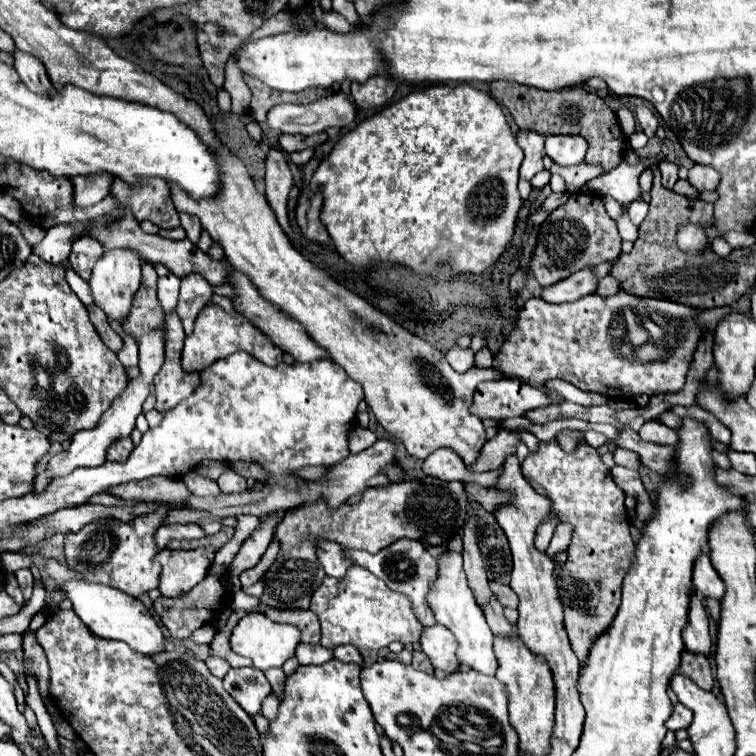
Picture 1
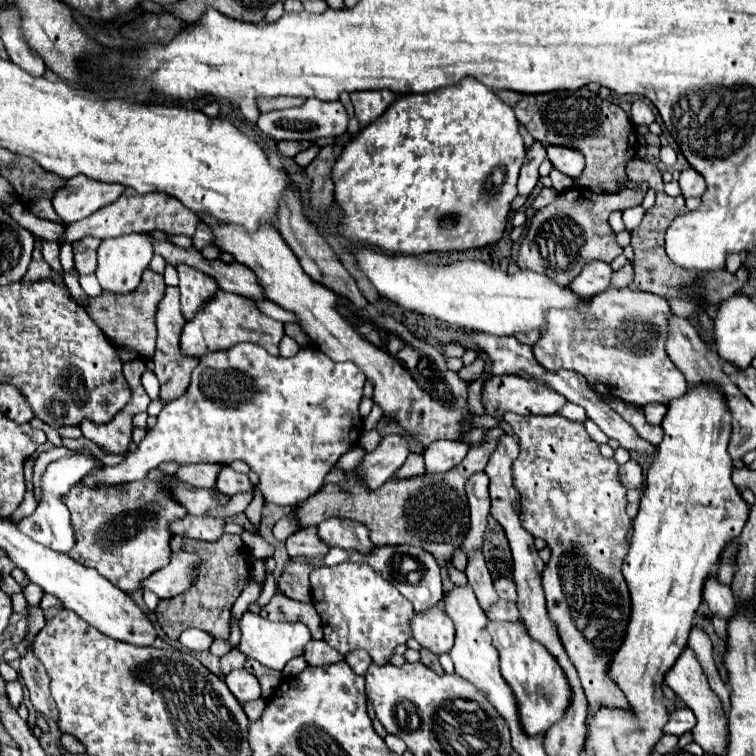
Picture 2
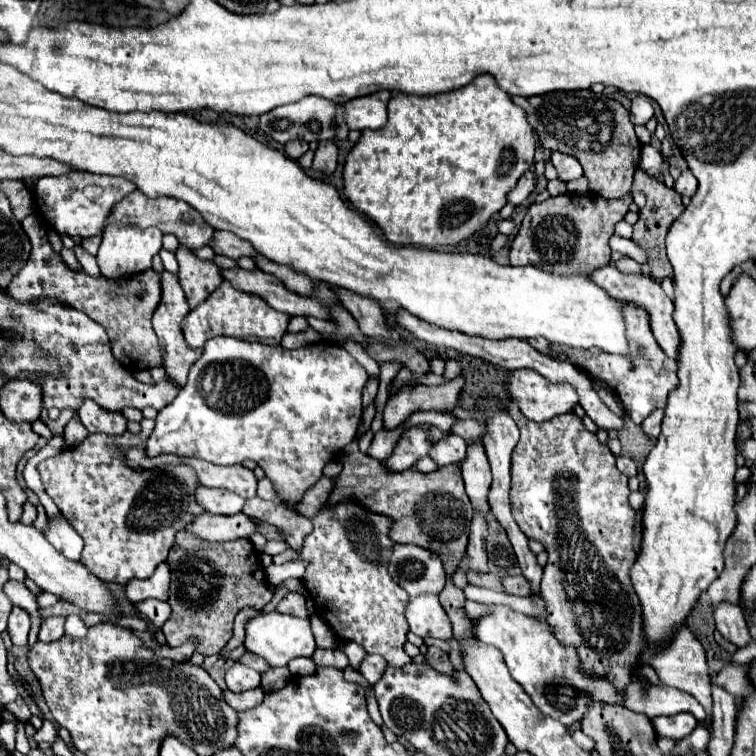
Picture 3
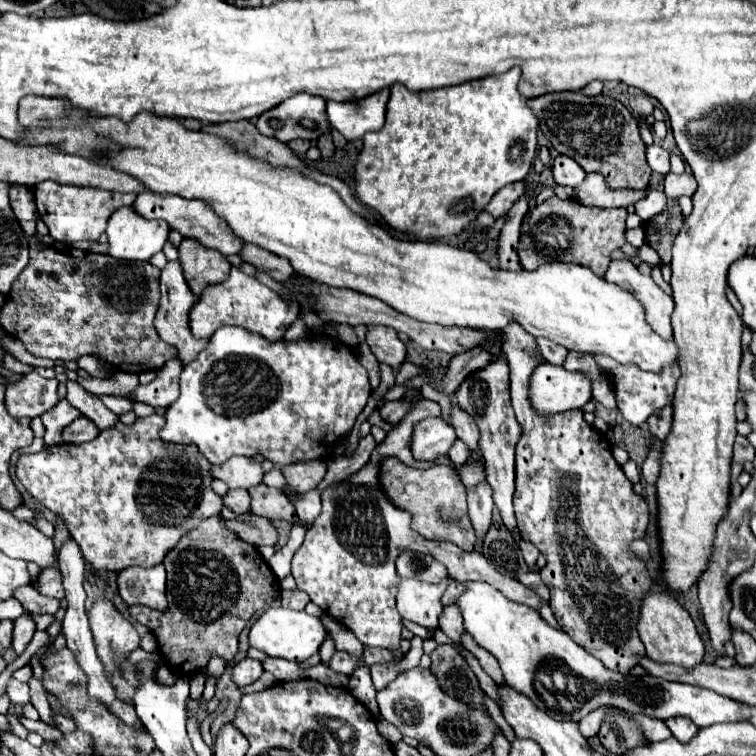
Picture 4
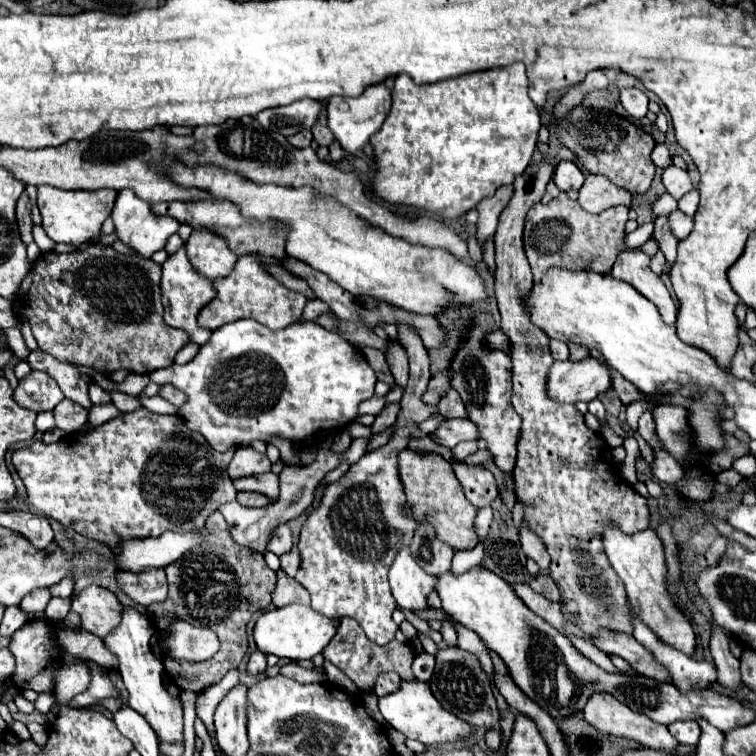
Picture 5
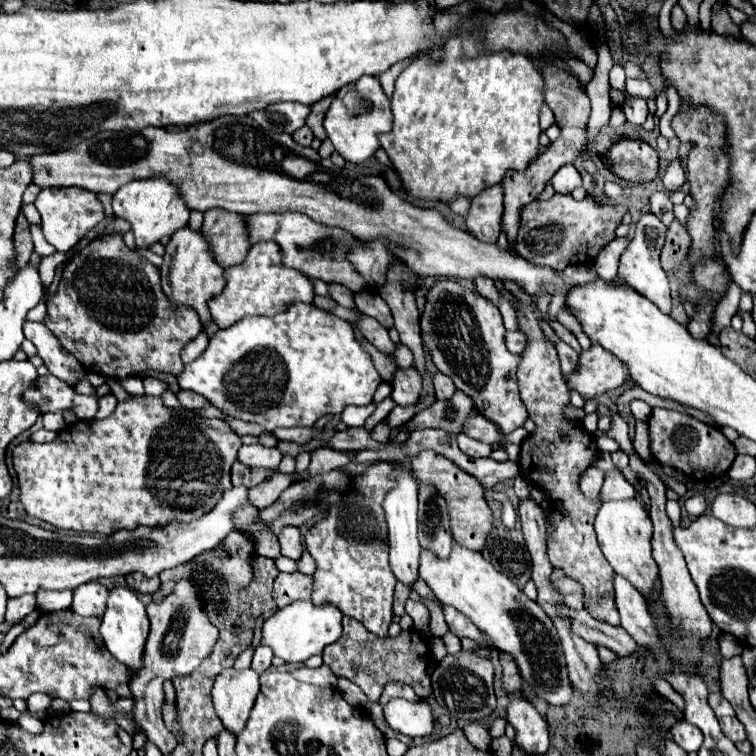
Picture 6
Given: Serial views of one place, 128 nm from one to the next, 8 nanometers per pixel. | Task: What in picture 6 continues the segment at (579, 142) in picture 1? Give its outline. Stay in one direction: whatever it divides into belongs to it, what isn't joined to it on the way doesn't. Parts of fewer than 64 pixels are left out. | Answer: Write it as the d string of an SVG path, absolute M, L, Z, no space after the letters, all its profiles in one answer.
M566 164L562 166L554 178L552 178L552 186L558 194L570 194L574 188L582 186L582 178L578 174L578 170L572 166L572 164Z

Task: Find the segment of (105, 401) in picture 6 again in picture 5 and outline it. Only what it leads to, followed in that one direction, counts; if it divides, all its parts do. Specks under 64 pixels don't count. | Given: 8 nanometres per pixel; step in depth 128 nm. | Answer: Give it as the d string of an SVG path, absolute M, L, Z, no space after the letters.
M104 404L104 406L92 406L90 410L90 424L92 426L100 426L104 422L108 422L110 418L120 416L122 412L114 406L114 404Z

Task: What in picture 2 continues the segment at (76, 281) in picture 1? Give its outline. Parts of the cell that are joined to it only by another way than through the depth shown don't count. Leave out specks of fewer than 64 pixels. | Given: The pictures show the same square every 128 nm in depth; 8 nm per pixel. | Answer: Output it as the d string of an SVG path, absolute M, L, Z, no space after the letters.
M62 244L60 246L59 258L64 273L71 273L74 270L74 254L71 244Z

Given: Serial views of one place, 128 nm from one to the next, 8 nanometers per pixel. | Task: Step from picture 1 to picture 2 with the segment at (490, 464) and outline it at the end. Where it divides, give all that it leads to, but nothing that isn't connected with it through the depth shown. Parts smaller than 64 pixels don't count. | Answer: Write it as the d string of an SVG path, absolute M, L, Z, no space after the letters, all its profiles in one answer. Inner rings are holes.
M490 438L478 446L470 446L466 458L450 472L424 474L406 480L390 478L374 492L366 490L354 476L348 478L348 486L350 486L348 492L342 492L334 484L324 484L320 492L316 492L310 500L304 500L304 504L300 504L294 510L296 522L300 528L308 528L320 524L326 518L350 518L364 524L370 530L370 540L374 546L388 546L388 544L420 546L426 552L430 552L444 568L442 582L444 582L444 592L448 592L448 588L454 584L446 574L446 562L450 560L452 552L462 546L470 524L470 510L468 510L464 484L474 472L482 472L486 468L488 458L496 450L496 446L498 440ZM296 556L286 562L286 568L278 580L278 592L286 598L298 600L298 602L310 602L312 590L310 590L310 574L314 566L308 564L306 556Z

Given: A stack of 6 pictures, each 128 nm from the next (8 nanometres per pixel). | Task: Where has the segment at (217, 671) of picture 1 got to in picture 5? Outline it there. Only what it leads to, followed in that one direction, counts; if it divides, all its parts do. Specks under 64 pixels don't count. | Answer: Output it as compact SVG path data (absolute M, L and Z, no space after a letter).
M290 662L290 664L282 666L282 668L280 668L280 674L282 674L282 676L288 676L288 678L300 682L300 684L312 684L312 682L324 682L324 680L326 680L324 676L320 676L320 674L316 674L316 672L312 672L312 670L306 670L306 668L298 666L296 662Z

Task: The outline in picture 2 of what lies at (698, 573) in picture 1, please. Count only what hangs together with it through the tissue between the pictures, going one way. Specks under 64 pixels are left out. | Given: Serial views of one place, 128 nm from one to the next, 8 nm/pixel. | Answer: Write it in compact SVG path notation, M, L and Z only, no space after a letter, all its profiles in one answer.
M718 566L710 572L710 576L704 580L704 588L702 588L702 598L704 602L710 606L710 610L718 616L722 616L724 620L730 620L734 608L736 608L736 598L732 596L730 586L722 584L716 578L716 570Z

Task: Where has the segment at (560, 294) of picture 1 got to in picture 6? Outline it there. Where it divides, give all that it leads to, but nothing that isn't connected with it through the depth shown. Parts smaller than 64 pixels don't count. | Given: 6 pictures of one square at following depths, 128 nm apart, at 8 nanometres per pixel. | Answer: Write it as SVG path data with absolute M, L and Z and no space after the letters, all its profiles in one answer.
M644 214L636 224L636 232L634 232L632 242L628 244L626 252L620 256L618 278L622 282L630 284L638 294L652 300L664 314L670 314L672 298L670 298L668 276L660 268L660 252L662 252L662 246L664 246L664 238L666 238L666 226L654 214Z

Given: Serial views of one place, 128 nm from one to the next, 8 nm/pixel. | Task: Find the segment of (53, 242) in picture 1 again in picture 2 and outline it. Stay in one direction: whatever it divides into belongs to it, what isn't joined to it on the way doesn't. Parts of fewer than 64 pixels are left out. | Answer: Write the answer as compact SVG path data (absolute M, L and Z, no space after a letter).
M126 188L116 202L96 210L92 216L84 218L84 220L66 224L64 234L60 238L60 244L72 244L84 236L96 236L96 238L104 240L104 238L114 238L114 236L132 234L132 232L150 232L152 228L158 228L166 234L188 234L188 236L192 236L196 224L198 224L196 214L192 214L178 198L164 194L164 192L150 192L150 194L140 196L136 190Z

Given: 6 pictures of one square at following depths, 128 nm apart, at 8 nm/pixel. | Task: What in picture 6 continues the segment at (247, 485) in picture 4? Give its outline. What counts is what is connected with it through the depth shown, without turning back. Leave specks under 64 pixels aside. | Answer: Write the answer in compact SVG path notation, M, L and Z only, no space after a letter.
M252 444L252 446L242 446L238 450L238 460L250 468L278 468L282 454L278 448Z

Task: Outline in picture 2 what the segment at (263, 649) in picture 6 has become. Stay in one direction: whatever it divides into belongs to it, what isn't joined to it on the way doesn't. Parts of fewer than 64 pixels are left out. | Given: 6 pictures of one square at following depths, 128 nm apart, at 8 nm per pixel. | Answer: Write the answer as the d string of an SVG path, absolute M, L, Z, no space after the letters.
M232 670L228 676L224 676L224 682L228 684L230 692L242 704L260 698L260 684L258 684L258 680L256 680L256 676L252 676L246 670Z

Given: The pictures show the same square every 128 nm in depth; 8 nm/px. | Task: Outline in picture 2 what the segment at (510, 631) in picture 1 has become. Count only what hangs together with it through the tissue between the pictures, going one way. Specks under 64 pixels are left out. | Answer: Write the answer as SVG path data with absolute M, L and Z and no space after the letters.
M472 552L472 556L468 556L466 576L468 576L468 582L476 594L482 610L488 612L490 606L498 602L498 594L492 586L492 578L490 578L490 572L486 568L482 552Z

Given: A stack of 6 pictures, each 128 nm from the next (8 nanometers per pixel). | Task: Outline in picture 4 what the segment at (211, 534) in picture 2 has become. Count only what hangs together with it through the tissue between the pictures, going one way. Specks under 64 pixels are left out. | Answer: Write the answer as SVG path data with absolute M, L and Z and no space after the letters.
M250 512L238 516L236 520L224 520L226 528L232 530L240 540L252 544L252 546L276 546L276 528L270 520L264 520L260 516L254 516Z

